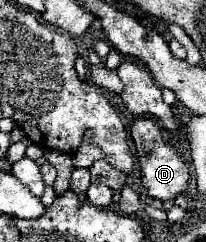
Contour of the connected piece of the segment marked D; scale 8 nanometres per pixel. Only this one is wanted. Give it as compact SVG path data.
M142 117L142 119L134 121L130 133L132 133L134 145L136 145L136 155L140 161L142 185L148 191L148 195L154 199L160 199L160 201L168 201L168 199L174 199L176 195L184 193L188 187L188 181L190 181L188 165L182 161L180 153L168 143L168 137L166 137L166 133L160 131L160 125L154 119Z

